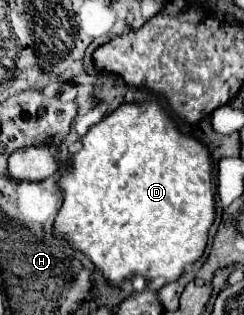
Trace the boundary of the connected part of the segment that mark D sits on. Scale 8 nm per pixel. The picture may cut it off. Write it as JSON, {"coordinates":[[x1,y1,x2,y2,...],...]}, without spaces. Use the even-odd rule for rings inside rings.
{"coordinates":[[145,101,141,105,121,105,119,109,115,109,111,115,103,117,97,125,93,125,87,135,81,139,83,149,75,155,71,155,65,173,61,175,61,179,57,181,57,187,63,193,63,205,59,209,59,215,55,219,53,225,53,235,57,235,57,239,63,239,65,243,69,243,69,247,77,253,83,253,85,257,91,259,91,263,103,273,103,277,107,279,107,283,111,287,119,287,125,279,131,279,135,275,147,279,147,281,155,281,155,279,165,279,165,283,173,283,181,277,181,273,185,271,187,265,193,265,205,251,207,245,207,233,209,227,215,219,215,193,213,193,213,177,211,177,211,159,209,159,209,151,197,141,191,139,189,135,179,133,179,129,175,127,173,119,163,111,163,107,155,101]]}

